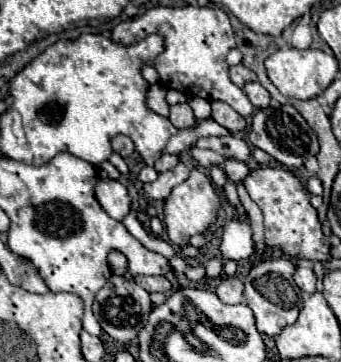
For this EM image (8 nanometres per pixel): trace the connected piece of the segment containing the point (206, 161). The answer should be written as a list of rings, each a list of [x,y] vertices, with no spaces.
[[[191,147],[189,149],[189,155],[201,165],[201,167],[205,167],[205,169],[209,169],[213,163],[217,163],[217,165],[221,165],[223,167],[223,157],[219,155],[219,153],[215,153],[215,151],[209,151],[209,149],[199,149],[199,147]]]

